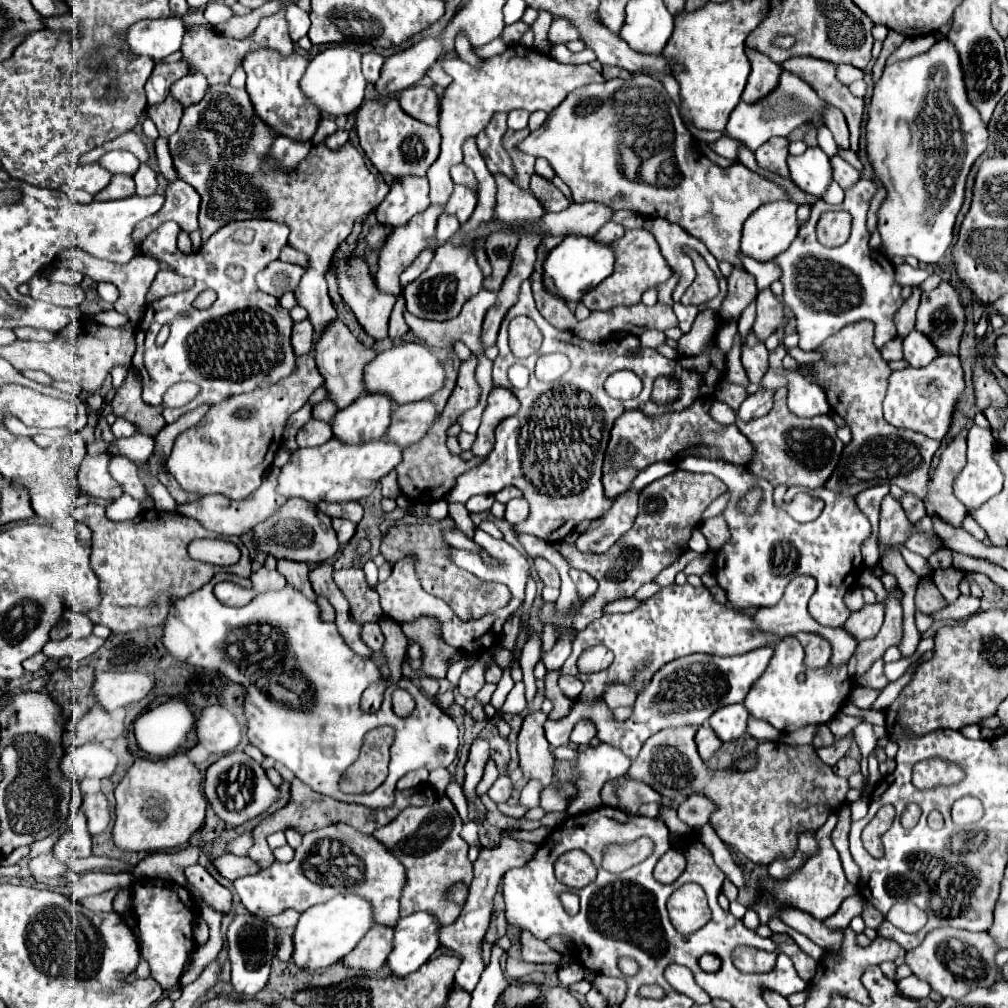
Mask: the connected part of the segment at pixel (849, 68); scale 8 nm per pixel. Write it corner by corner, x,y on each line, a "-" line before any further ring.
838,65
838,79
844,83
844,85
850,85
852,81
856,79
862,79
864,77
864,71
854,67
854,65

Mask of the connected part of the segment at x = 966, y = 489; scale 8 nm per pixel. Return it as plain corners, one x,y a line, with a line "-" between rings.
972,427
968,431
968,463
966,467
956,475
952,489
956,499
960,499
968,511
974,511
978,507
982,507
988,499
992,499
994,495
998,495
1002,491
1002,483
1004,483
1004,475
998,467
998,463
994,461
994,451
998,447
998,441
994,439
990,429
980,429
980,427

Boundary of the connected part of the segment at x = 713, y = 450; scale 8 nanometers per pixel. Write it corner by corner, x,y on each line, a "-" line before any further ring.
696,401
692,407
684,411
666,413
660,417
648,417
640,411
626,411
620,415
612,427
612,437
606,449
604,465
602,465
602,485
604,495
608,499
630,489
636,475
656,463
676,463
686,455
710,457
710,459
726,459
730,463
746,465
752,459
752,445
738,431
736,425
720,425
708,415
708,401

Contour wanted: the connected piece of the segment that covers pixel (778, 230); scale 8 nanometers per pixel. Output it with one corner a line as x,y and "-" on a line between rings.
790,201
766,203
744,223
740,251
756,261
770,261
786,251
798,233
798,205

